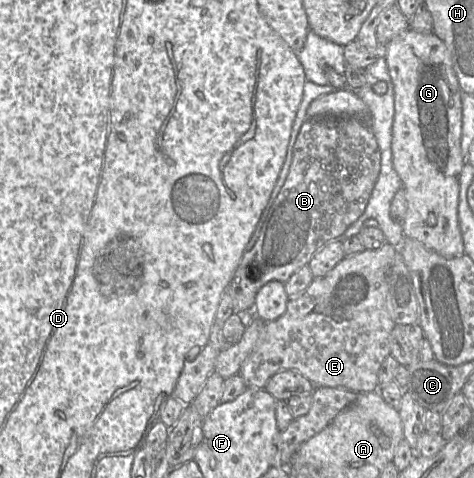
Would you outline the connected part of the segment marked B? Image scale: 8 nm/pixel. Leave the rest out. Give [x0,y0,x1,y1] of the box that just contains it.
[226,117,380,313]

